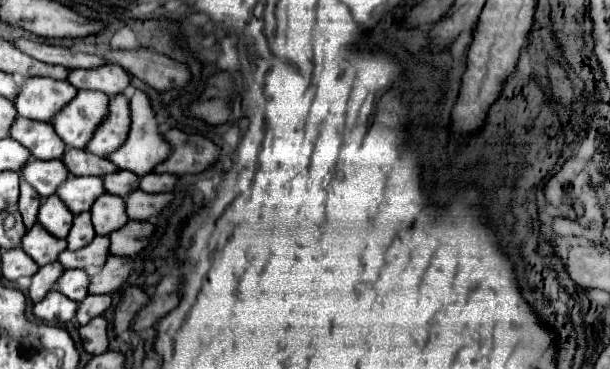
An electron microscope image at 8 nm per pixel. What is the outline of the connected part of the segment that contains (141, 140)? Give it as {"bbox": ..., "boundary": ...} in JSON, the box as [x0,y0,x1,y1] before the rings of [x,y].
{"bbox":[109,90,171,176],"boundary":[[[135,90],[133,98],[131,98],[131,120],[133,122],[131,122],[131,132],[129,132],[127,142],[117,150],[117,154],[113,152],[109,156],[109,160],[115,162],[121,170],[129,170],[129,172],[133,172],[137,176],[145,176],[145,174],[151,174],[153,168],[159,162],[167,160],[167,156],[171,154],[171,144],[159,132],[157,118],[155,118],[153,108],[151,108],[151,100],[143,90]]]}

